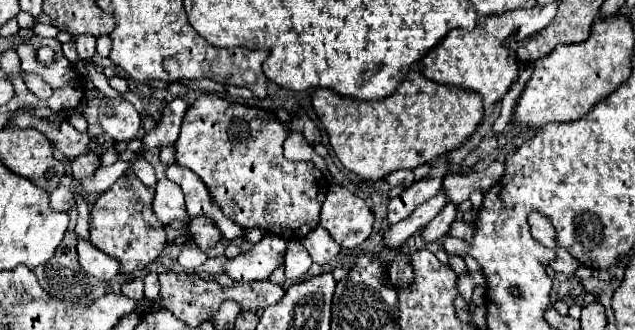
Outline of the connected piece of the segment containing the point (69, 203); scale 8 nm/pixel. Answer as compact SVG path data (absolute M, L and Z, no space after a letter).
M59 187L51 193L49 205L51 205L53 211L69 211L73 207L73 195L65 187Z

